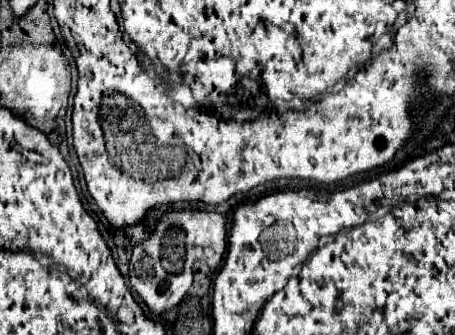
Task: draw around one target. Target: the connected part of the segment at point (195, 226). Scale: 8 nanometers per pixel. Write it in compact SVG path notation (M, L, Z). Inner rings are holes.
M183 210L165 214L155 234L149 236L147 242L133 248L133 256L129 262L129 282L131 288L141 296L141 300L149 306L153 314L163 314L175 308L187 290L193 284L191 266L197 256L205 256L205 248L213 248L217 256L225 254L227 248L227 220L217 212L199 212L199 210Z

